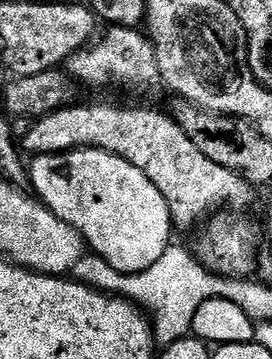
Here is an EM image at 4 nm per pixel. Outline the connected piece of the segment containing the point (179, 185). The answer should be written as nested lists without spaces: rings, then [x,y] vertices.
[[[77,102],[71,108],[63,108],[35,121],[30,134],[22,141],[22,148],[25,153],[32,152],[33,157],[73,152],[76,148],[97,148],[130,162],[130,166],[138,166],[138,170],[142,170],[146,178],[158,186],[162,198],[166,198],[172,223],[177,229],[192,228],[200,223],[203,225],[224,207],[244,208],[251,202],[254,192],[253,185],[246,183],[241,176],[226,170],[226,166],[218,166],[218,162],[210,162],[210,158],[206,158],[206,154],[202,154],[202,150],[198,150],[190,138],[186,138],[171,115],[167,111],[159,112],[156,108],[119,108],[116,104]]]

